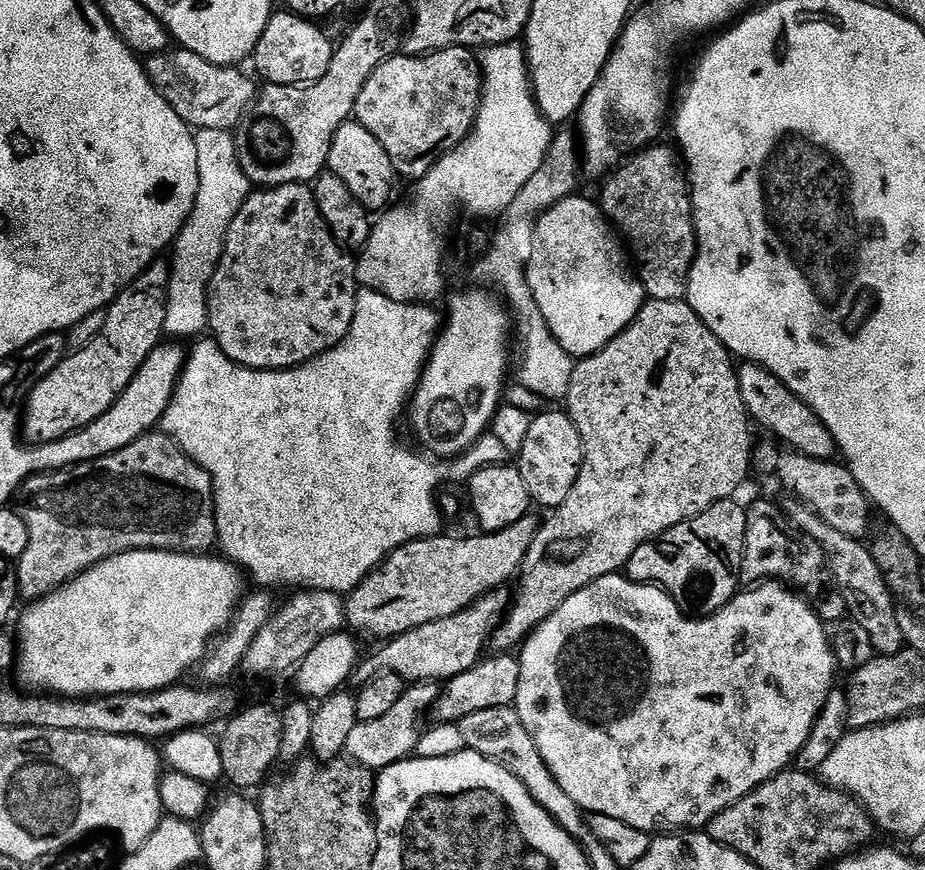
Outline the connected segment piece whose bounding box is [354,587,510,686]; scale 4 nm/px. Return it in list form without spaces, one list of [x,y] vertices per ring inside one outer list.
[[[496,588],[475,600],[468,608],[463,608],[458,614],[450,614],[450,618],[438,618],[434,622],[426,622],[426,626],[418,626],[400,636],[391,637],[381,652],[374,653],[369,660],[361,659],[357,663],[354,680],[357,680],[357,685],[363,686],[379,672],[393,672],[406,682],[427,684],[466,674],[466,670],[480,663],[489,647],[492,633],[504,620],[509,607],[509,589]]]

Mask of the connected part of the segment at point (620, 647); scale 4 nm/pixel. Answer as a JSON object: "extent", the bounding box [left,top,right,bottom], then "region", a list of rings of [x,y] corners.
{"extent":[514,574,838,834],"region":[[[624,574],[598,578],[594,582],[590,582],[590,586],[570,594],[570,598],[566,598],[566,602],[562,602],[562,606],[558,606],[558,610],[554,610],[554,614],[550,614],[550,618],[546,618],[546,622],[538,625],[524,641],[518,652],[520,673],[518,674],[518,692],[514,707],[518,718],[522,720],[522,726],[526,726],[526,734],[530,734],[530,738],[534,738],[534,746],[538,750],[538,754],[542,754],[542,762],[546,762],[550,774],[554,774],[558,786],[562,786],[562,790],[566,790],[566,794],[570,794],[570,798],[574,798],[576,805],[584,809],[585,813],[606,814],[606,818],[618,818],[618,822],[626,822],[626,826],[634,826],[649,834],[655,833],[657,830],[704,830],[714,817],[722,814],[722,810],[734,806],[742,798],[746,798],[746,794],[750,794],[758,786],[762,786],[767,780],[778,775],[779,772],[785,771],[799,756],[802,746],[806,744],[806,738],[810,736],[814,722],[820,716],[820,709],[828,700],[828,693],[833,691],[832,679],[835,678],[836,672],[838,673],[836,657],[832,654],[830,636],[827,631],[824,633],[824,627],[826,627],[825,621],[818,615],[817,609],[803,595],[797,594],[791,587],[779,582],[761,582],[747,590],[737,591],[736,597],[726,606],[722,606],[722,610],[718,610],[713,616],[689,618],[668,597],[663,588],[658,588],[654,584],[636,584]]]}

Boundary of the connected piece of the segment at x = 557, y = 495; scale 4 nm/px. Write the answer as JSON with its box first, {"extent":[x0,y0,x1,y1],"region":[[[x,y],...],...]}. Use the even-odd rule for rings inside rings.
{"extent":[516,410,583,510],"region":[[[544,410],[533,415],[532,429],[530,434],[526,434],[526,441],[516,458],[516,467],[522,474],[533,503],[548,508],[547,510],[559,508],[577,481],[583,457],[581,435],[578,434],[573,420],[568,417],[567,411]]]}

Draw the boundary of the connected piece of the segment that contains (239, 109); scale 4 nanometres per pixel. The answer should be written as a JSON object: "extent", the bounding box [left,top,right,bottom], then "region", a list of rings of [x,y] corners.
{"extent":[146,47,257,130],"region":[[[182,47],[147,57],[146,67],[152,85],[193,130],[235,129],[256,99],[257,85],[252,85],[251,78],[243,76],[239,67],[211,64]]]}

